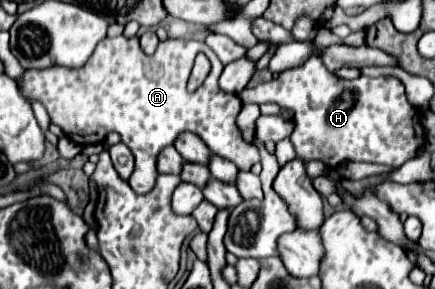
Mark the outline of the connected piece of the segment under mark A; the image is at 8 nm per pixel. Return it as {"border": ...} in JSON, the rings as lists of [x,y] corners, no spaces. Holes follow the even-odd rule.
{"border":[[[118,35],[118,37],[112,37],[112,39],[104,37],[98,43],[96,51],[92,53],[92,57],[88,59],[88,63],[84,67],[78,67],[78,69],[48,67],[48,69],[28,69],[28,71],[24,71],[24,75],[18,79],[18,89],[20,89],[20,93],[24,95],[26,101],[30,101],[30,103],[40,101],[46,107],[46,111],[50,115],[50,121],[54,125],[58,125],[76,145],[84,147],[84,145],[90,145],[90,143],[102,143],[108,133],[118,131],[122,135],[122,143],[132,151],[132,155],[136,159],[134,171],[132,171],[128,183],[136,193],[146,193],[154,187],[154,181],[156,181],[156,175],[158,175],[158,171],[156,171],[158,153],[166,145],[172,145],[182,131],[196,133],[212,153],[236,163],[236,167],[240,171],[250,171],[250,167],[256,161],[260,161],[256,147],[252,147],[250,143],[244,141],[242,131],[236,125],[236,117],[242,109],[242,103],[240,103],[238,95],[226,93],[218,87],[218,77],[220,77],[222,69],[224,69],[224,65],[216,57],[216,53],[212,49],[208,49],[206,43],[202,43],[202,41],[166,39],[166,41],[160,41],[154,55],[146,55],[140,49],[138,37],[128,39],[124,35]],[[196,53],[203,53],[208,57],[210,63],[212,63],[212,71],[209,72],[206,81],[202,83],[202,87],[198,91],[188,93],[186,81],[188,81],[190,67],[192,67],[192,61],[194,61]]]}

